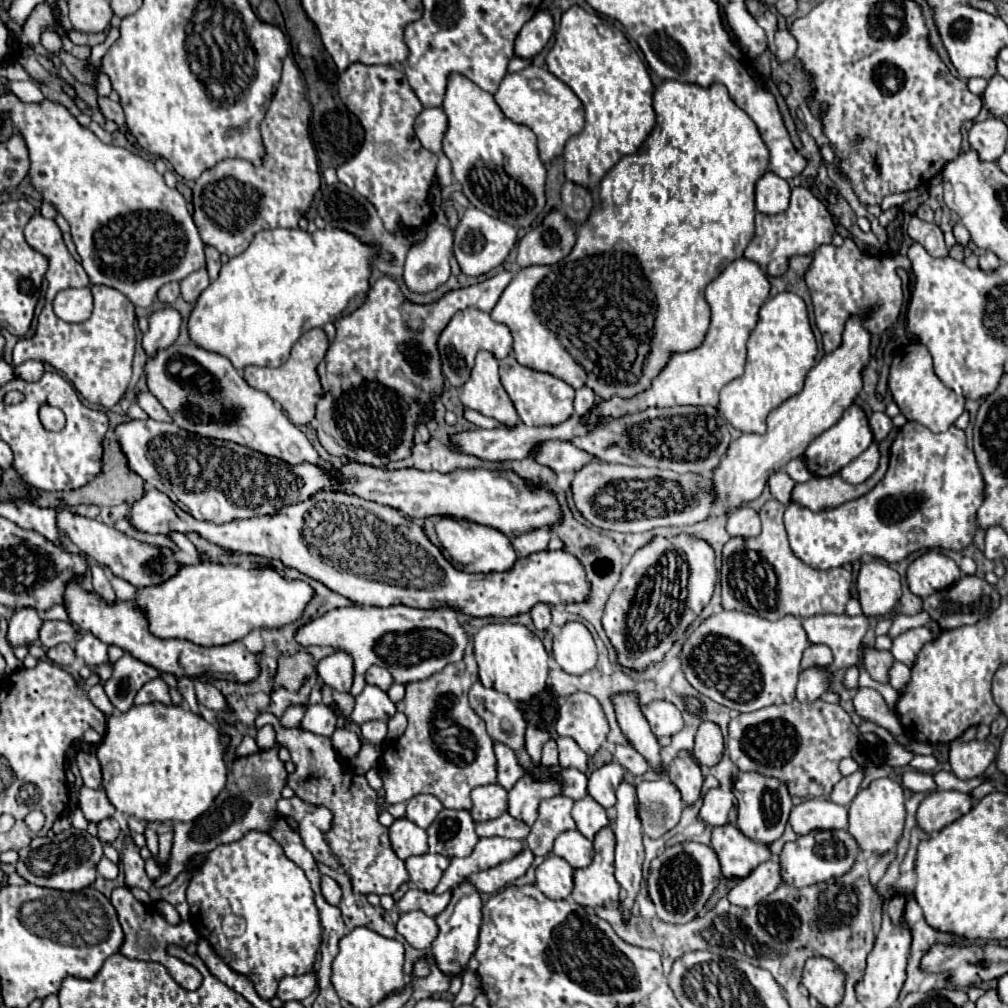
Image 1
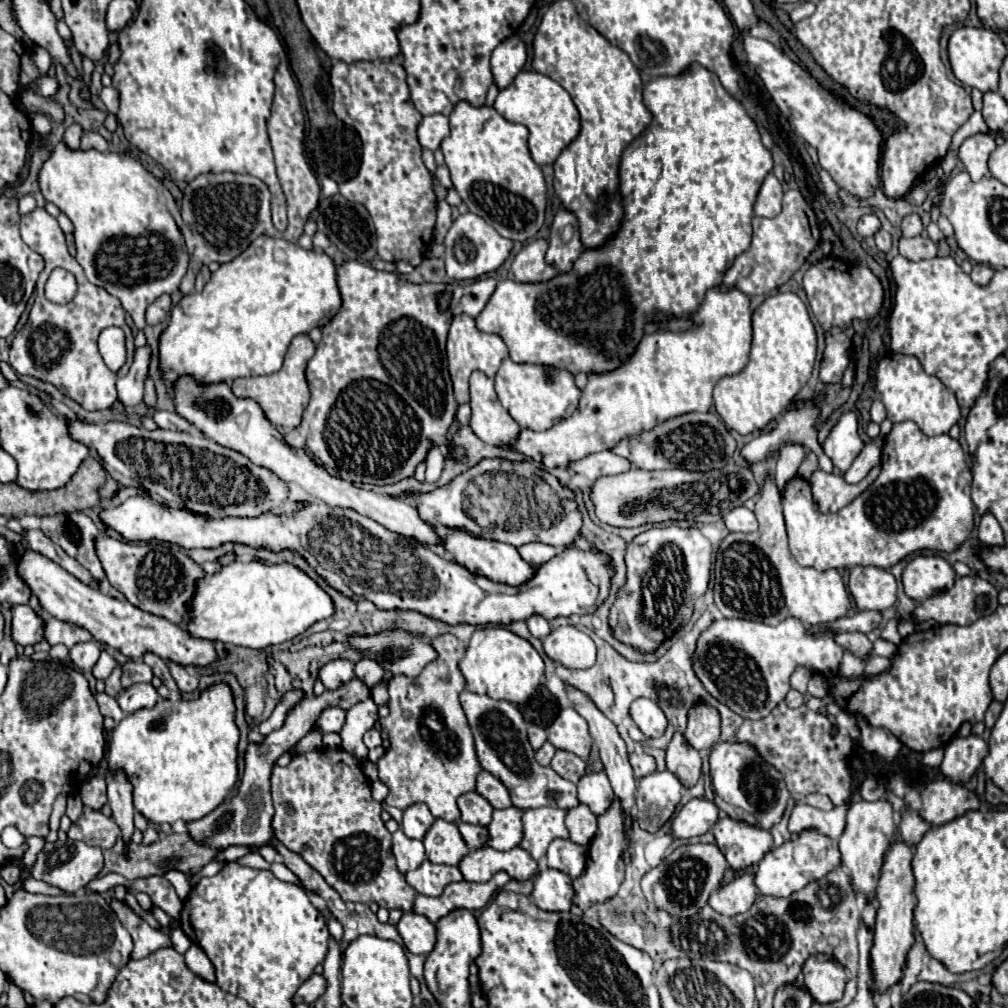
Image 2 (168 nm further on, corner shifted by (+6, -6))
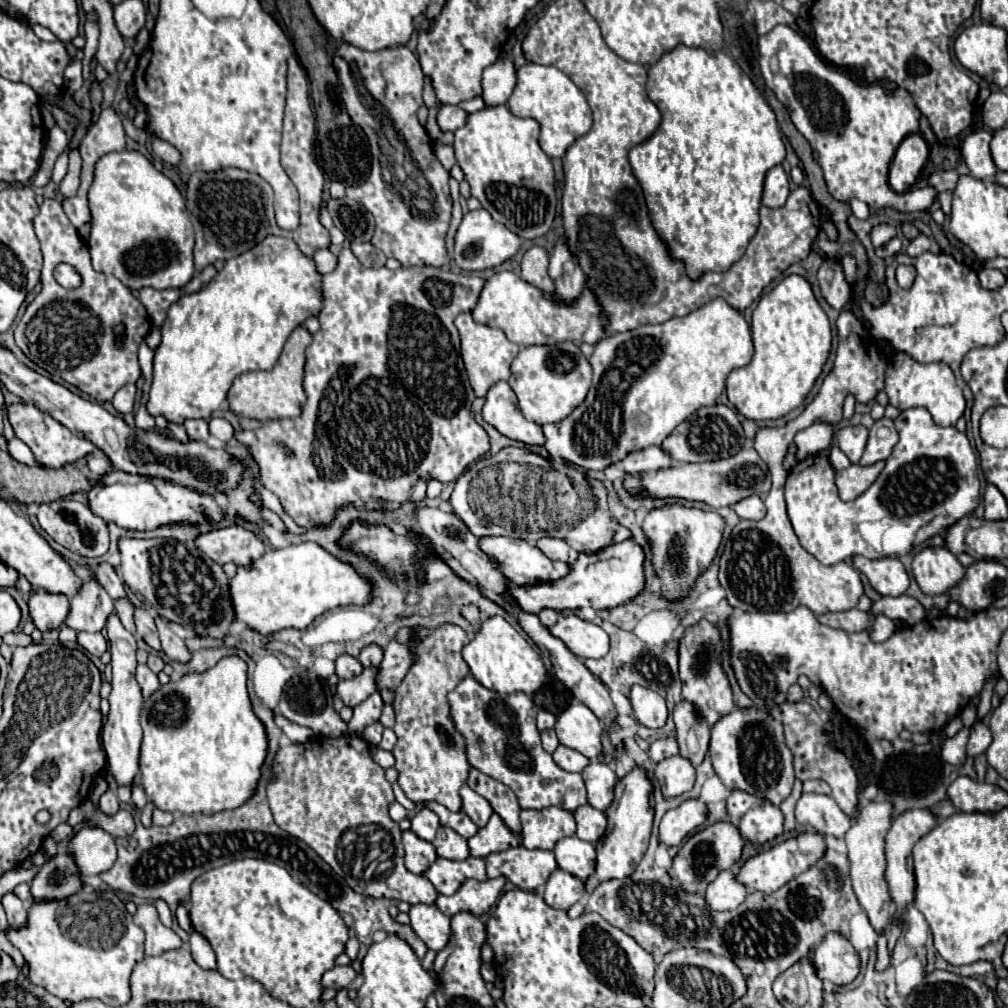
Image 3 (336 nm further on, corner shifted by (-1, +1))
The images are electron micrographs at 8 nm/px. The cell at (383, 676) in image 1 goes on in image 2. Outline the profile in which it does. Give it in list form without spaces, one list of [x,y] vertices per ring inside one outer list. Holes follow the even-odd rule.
[[[362,658],[360,662],[354,664],[354,674],[356,674],[356,678],[360,678],[364,684],[368,684],[372,688],[382,680],[384,672],[382,672],[380,664],[376,664],[376,660]]]

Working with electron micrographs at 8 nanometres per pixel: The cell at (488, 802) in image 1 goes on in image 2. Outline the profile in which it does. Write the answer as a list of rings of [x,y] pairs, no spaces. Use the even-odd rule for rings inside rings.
[[[466,792],[458,798],[458,808],[462,812],[462,822],[476,824],[476,826],[488,826],[492,818],[492,806],[476,792]]]

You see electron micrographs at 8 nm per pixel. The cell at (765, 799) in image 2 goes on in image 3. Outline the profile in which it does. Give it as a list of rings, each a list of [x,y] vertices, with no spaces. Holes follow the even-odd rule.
[[[733,709],[717,721],[711,729],[709,757],[729,791],[745,791],[779,807],[793,789],[793,755],[783,741],[783,727],[765,709]]]

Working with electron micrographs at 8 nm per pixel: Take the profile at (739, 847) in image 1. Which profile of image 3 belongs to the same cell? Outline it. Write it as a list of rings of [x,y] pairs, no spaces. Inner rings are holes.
[[[743,791],[731,793],[727,799],[727,815],[749,843],[763,845],[783,833],[783,813],[779,807]]]

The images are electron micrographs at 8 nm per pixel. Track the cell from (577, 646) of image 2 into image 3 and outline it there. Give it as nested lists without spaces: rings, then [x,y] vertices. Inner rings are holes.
[[[575,615],[559,617],[559,621],[549,631],[553,637],[561,639],[573,655],[583,659],[599,659],[609,649],[607,633]]]

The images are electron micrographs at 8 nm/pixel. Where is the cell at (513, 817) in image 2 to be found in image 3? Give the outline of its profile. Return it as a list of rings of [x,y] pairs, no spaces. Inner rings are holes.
[[[493,813],[489,823],[483,829],[479,829],[475,837],[469,839],[469,849],[473,857],[485,857],[495,851],[507,851],[519,847],[521,839],[523,839],[521,833],[513,833],[511,829],[507,829],[503,819],[497,813]]]

